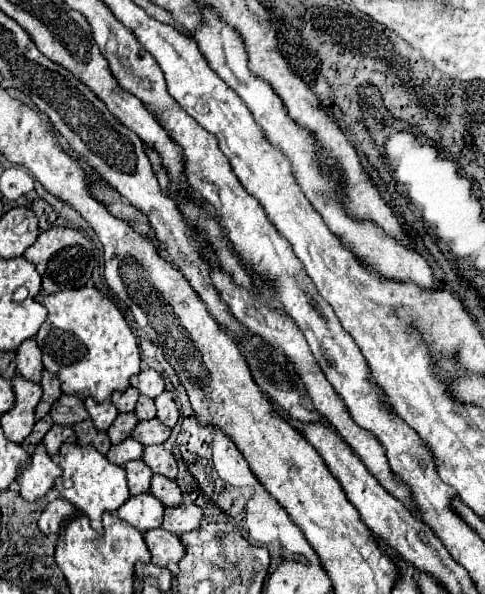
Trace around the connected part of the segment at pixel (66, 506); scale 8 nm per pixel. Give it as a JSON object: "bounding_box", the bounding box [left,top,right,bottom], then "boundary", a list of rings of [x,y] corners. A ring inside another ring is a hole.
{"bounding_box":[38,498,76,534],"boundary":[[[58,498],[54,502],[50,502],[46,506],[46,510],[42,512],[40,520],[38,520],[38,528],[44,532],[44,534],[52,534],[52,532],[58,532],[60,530],[60,524],[68,518],[72,518],[76,514],[76,508],[64,500],[64,498]]]}

